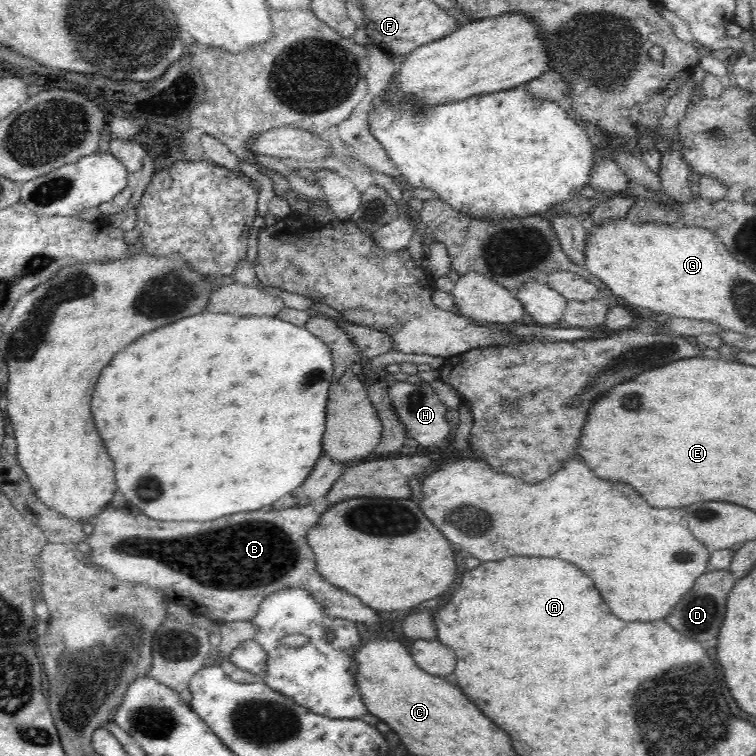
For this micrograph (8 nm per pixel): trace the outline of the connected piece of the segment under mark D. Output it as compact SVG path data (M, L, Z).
M707 571L702 574L696 582L694 588L688 590L680 602L672 608L672 612L666 616L666 622L676 628L682 636L690 638L690 640L698 640L698 642L708 642L708 640L716 640L720 634L720 624L724 622L724 616L727 609L727 599L729 593L734 588L737 579L732 577L732 573L726 571Z

